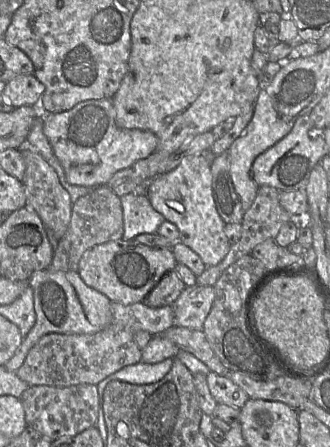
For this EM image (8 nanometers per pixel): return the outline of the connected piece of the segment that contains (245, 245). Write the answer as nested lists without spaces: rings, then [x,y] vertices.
[[[260,186],[257,195],[250,206],[245,211],[241,226],[242,235],[238,242],[230,246],[225,258],[217,265],[207,267],[202,274],[196,277],[197,286],[213,286],[221,276],[221,274],[238,259],[245,255],[251,254],[253,248],[267,239],[275,240],[280,228],[288,221],[294,219],[279,202],[280,190],[270,186]]]

